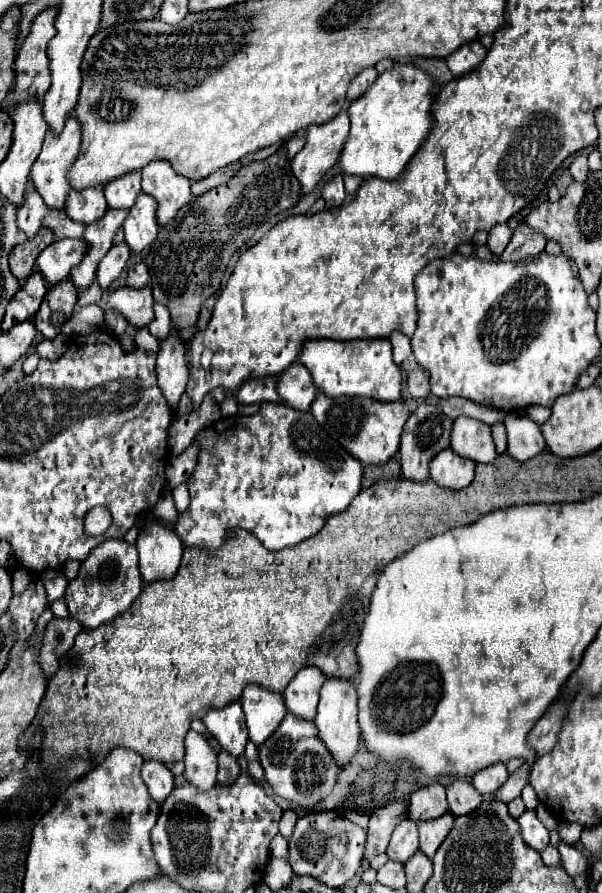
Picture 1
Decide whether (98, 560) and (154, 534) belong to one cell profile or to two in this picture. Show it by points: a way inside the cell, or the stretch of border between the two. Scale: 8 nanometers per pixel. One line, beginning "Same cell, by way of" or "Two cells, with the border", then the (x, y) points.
Two cells, with the border (135, 544), (139, 554), (140, 574), (142, 575), (143, 581), (145, 581), (146, 584)

